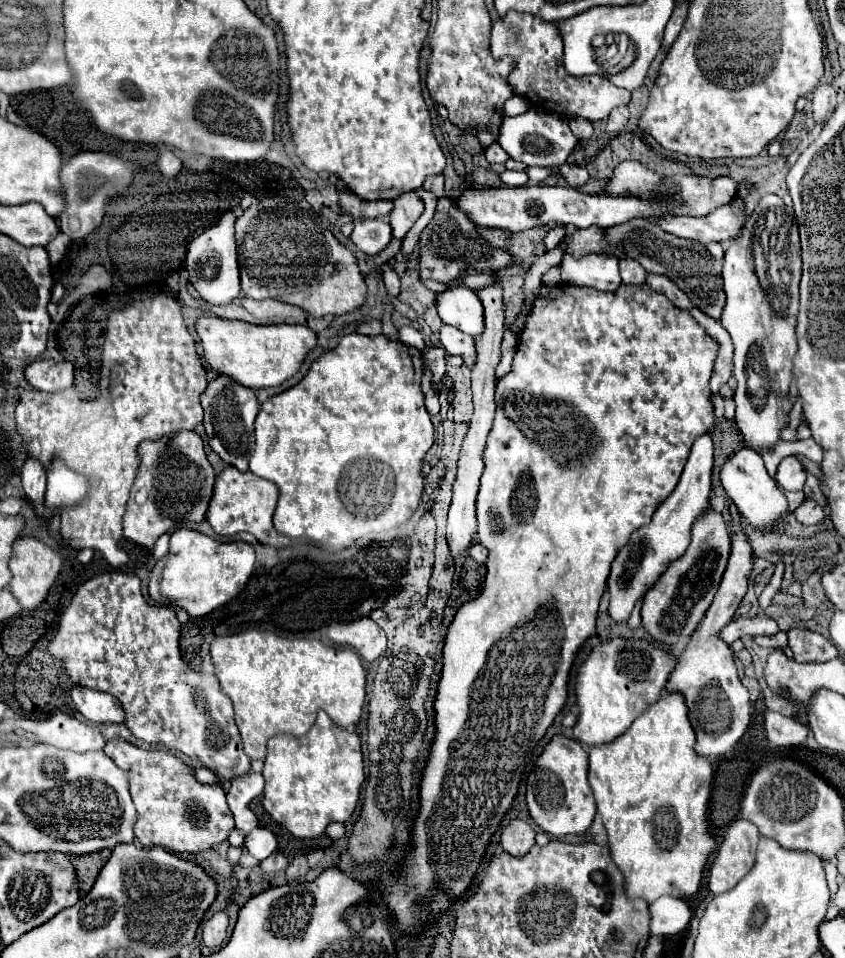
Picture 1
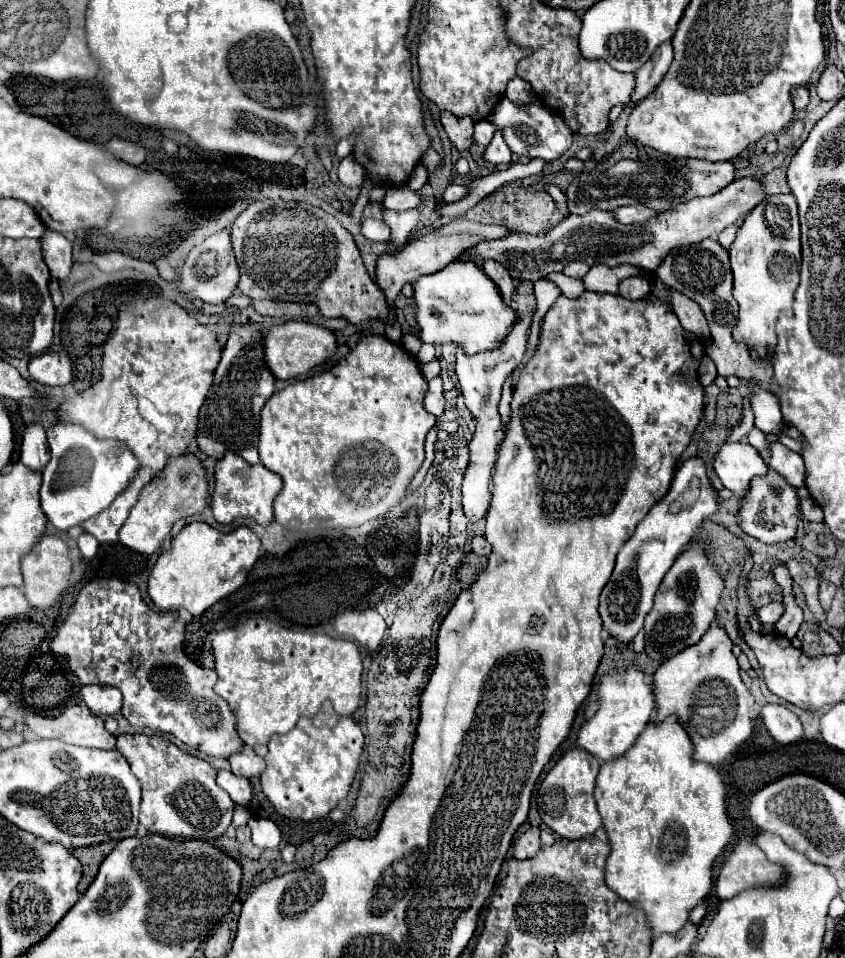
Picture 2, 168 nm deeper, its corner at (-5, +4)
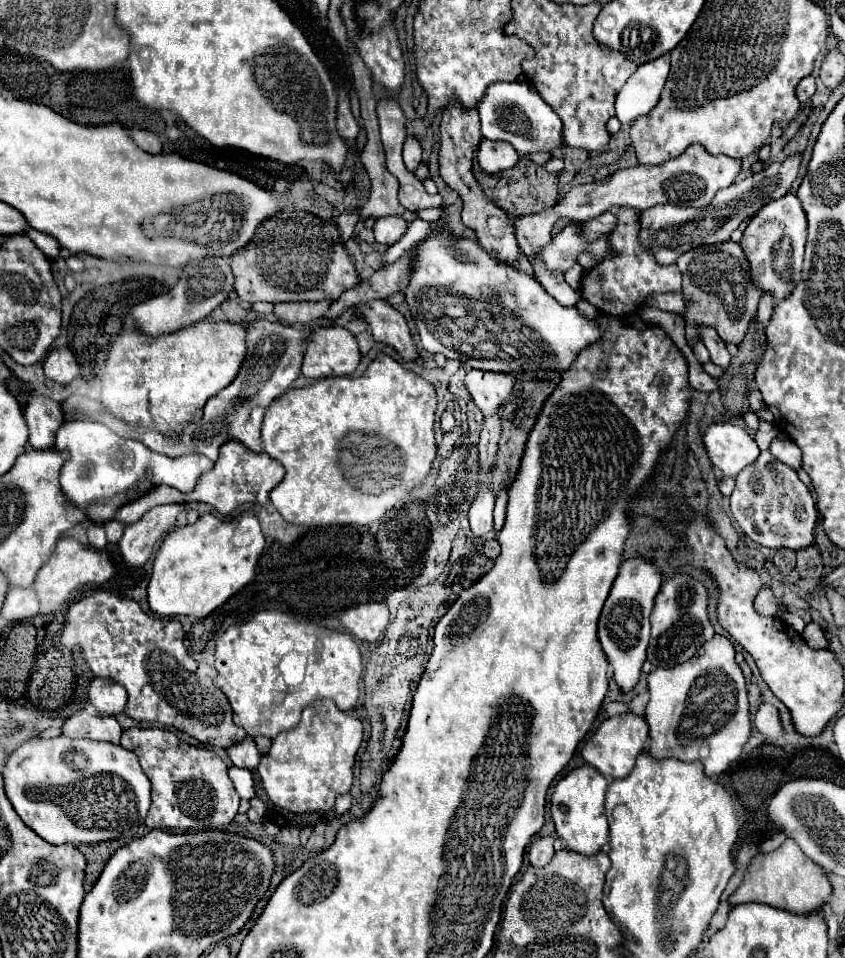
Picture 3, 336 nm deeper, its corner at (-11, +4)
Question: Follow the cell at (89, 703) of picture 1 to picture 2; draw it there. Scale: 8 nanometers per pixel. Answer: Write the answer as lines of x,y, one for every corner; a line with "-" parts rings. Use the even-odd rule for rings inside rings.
83,685
81,687
81,697
87,703
87,707
97,713
97,715
115,715
121,713
121,693
115,687
105,687
105,685
-
95,709
111,709
115,713
103,713
103,711
95,711

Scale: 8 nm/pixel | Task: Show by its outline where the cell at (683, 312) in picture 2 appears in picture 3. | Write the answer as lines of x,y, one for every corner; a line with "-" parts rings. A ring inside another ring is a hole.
703,327
703,329
701,329
701,339
703,339
703,343
705,343
705,347
707,347
709,355
711,355
711,361
713,361
715,365
727,369
727,367
729,367
729,361
731,361
731,355
727,353
725,343
723,343
721,337
717,335
717,331
711,329
711,327

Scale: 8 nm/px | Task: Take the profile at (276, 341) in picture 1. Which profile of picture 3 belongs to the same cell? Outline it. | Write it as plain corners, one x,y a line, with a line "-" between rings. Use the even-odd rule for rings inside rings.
319,327
313,331
301,373
309,379
329,375
351,375
361,361
359,345
351,331
343,327

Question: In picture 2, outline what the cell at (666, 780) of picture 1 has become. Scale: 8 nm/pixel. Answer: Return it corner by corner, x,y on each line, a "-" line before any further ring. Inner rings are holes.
675,717
649,723
627,753
601,765
595,783
597,809
611,845
605,881
621,899
639,903
647,913
653,937
659,933
673,933
687,923
689,911
711,891
713,861
733,833
725,815
725,785
721,775
713,765
693,761
691,749
691,739
683,733

